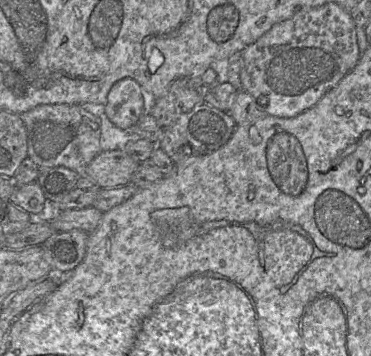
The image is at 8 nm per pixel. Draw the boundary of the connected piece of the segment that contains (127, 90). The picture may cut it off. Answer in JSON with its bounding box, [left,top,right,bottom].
[105,78,147,129]

